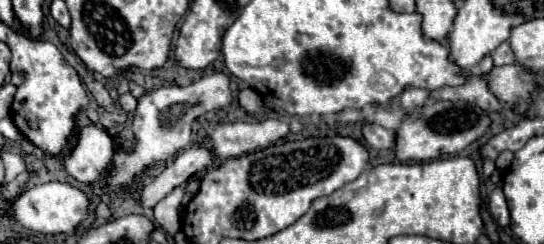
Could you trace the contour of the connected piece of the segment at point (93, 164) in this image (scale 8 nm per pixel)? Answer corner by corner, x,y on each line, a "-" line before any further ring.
86,126
80,130
80,138
70,156
64,158
64,168
82,184
100,182
102,174
112,164
112,138
106,130
96,126

